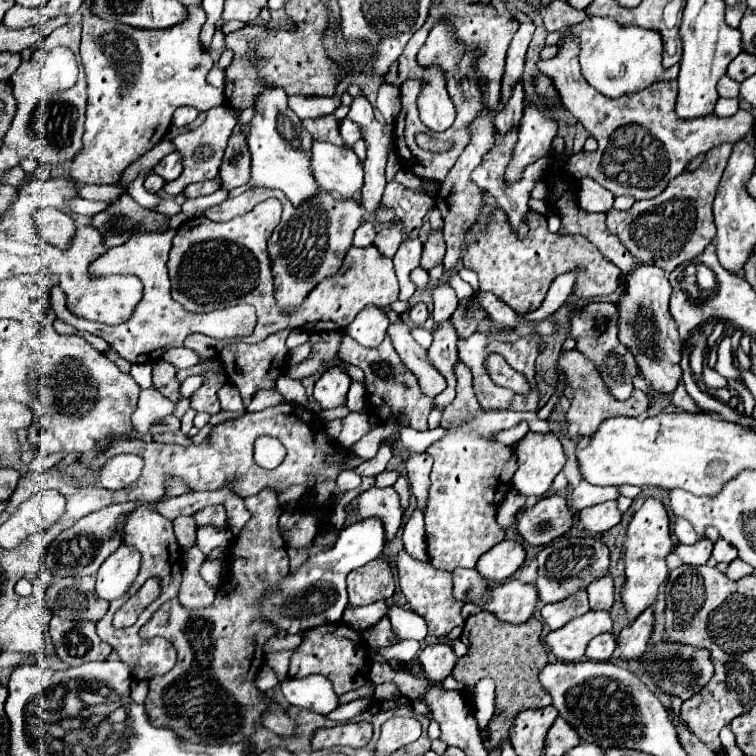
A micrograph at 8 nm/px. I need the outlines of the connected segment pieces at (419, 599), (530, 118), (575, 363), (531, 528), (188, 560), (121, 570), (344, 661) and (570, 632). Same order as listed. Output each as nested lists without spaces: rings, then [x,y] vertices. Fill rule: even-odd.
[[[403,550],[403,552],[397,554],[397,576],[399,576],[401,592],[405,594],[407,602],[411,604],[411,608],[427,622],[427,628],[429,628],[431,636],[437,636],[437,638],[447,636],[455,626],[463,626],[463,622],[465,622],[463,616],[461,616],[463,602],[455,600],[455,596],[453,596],[451,572],[437,570],[431,564],[413,560]]]
[[[527,104],[519,122],[519,138],[513,148],[513,158],[503,172],[503,182],[515,184],[521,180],[525,166],[543,158],[551,150],[551,142],[557,134],[557,122],[549,118],[543,106]]]
[[[577,348],[563,352],[559,356],[557,364],[555,364],[555,370],[557,370],[557,374],[563,372],[567,376],[567,382],[563,386],[563,396],[569,400],[571,406],[569,406],[565,418],[567,418],[567,424],[575,424],[577,426],[577,430],[579,430],[581,436],[595,434],[595,430],[599,428],[599,424],[603,420],[611,418],[611,416],[635,416],[635,418],[639,418],[649,408],[649,398],[641,390],[633,390],[631,398],[627,398],[623,402],[615,400],[609,394],[609,390],[607,390],[601,374],[599,374],[595,362],[591,362],[587,356],[583,356]],[[627,412],[633,412],[633,414],[627,414]]]
[[[549,496],[539,500],[533,508],[519,512],[515,528],[529,544],[545,546],[571,530],[573,516],[565,498]]]
[[[197,546],[189,548],[183,558],[183,582],[179,588],[179,602],[189,610],[207,608],[213,598],[215,590],[201,578],[199,566],[205,562],[205,554],[197,550]]]
[[[121,544],[97,572],[97,594],[105,600],[123,596],[139,574],[139,562],[141,554],[133,546]]]
[[[325,624],[317,626],[311,632],[305,632],[305,642],[297,648],[297,652],[291,658],[289,678],[305,678],[311,674],[323,674],[333,682],[335,692],[349,692],[367,682],[369,666],[367,664],[369,648],[359,632],[345,624]]]
[[[591,610],[577,620],[571,620],[567,626],[547,634],[547,646],[563,662],[577,662],[583,658],[587,644],[611,630],[611,616],[603,610]]]

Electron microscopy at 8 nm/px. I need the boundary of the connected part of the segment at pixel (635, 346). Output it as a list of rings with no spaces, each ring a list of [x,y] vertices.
[[[635,262],[633,270],[625,276],[625,294],[617,300],[619,340],[633,352],[641,376],[655,392],[665,396],[669,396],[681,380],[681,340],[669,312],[669,296],[671,284],[665,272],[655,264]]]

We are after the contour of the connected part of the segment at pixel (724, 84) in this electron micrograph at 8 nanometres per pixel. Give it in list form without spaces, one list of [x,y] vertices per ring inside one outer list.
[[[723,76],[717,84],[717,94],[731,98],[731,96],[739,96],[739,84],[735,80],[731,80],[729,76]]]

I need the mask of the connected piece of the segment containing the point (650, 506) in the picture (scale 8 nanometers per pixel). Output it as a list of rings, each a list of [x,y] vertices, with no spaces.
[[[647,498],[645,504],[635,512],[629,528],[627,528],[627,544],[625,544],[625,590],[623,590],[623,606],[627,610],[629,620],[635,620],[645,608],[649,608],[659,592],[659,586],[665,582],[669,570],[665,566],[667,554],[673,550],[671,534],[669,534],[669,516],[665,506]]]

